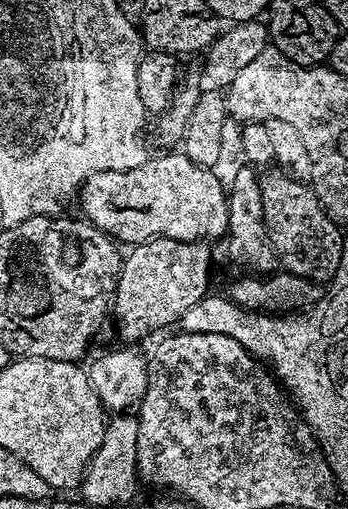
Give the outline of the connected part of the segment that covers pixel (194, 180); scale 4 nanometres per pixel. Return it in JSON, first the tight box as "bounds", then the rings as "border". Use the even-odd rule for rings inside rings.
{"bounds":[78,152,228,244],"border":[[[183,152],[148,157],[138,168],[129,170],[103,170],[94,172],[78,191],[80,210],[85,219],[96,229],[107,234],[117,243],[139,244],[152,238],[170,238],[179,242],[223,239],[228,232],[228,191],[220,183],[215,169],[200,166]]]}

